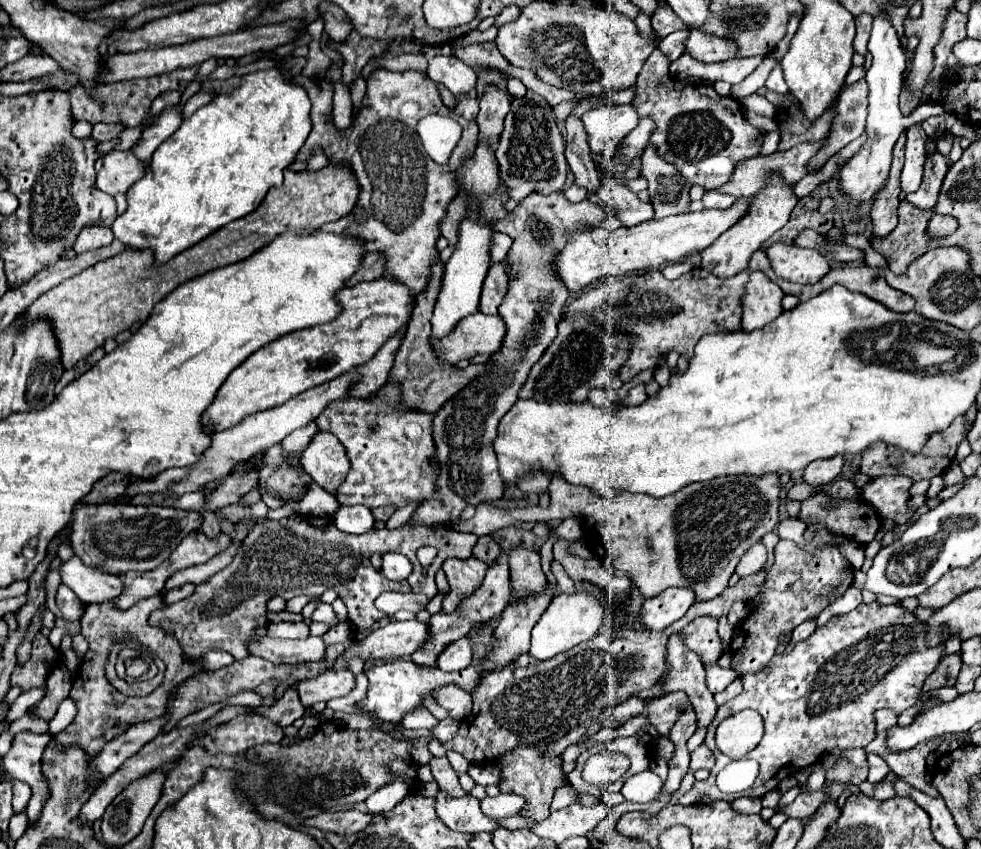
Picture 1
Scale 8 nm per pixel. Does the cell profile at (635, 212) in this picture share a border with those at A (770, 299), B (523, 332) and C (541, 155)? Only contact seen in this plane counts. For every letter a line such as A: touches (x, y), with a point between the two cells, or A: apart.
A: apart
B: touches (603, 208)
C: apart

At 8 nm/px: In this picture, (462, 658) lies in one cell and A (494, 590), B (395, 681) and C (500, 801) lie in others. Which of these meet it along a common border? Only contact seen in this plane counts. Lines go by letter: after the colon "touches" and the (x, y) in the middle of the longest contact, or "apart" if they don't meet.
A: touches (447, 647)
B: touches (465, 667)
C: apart

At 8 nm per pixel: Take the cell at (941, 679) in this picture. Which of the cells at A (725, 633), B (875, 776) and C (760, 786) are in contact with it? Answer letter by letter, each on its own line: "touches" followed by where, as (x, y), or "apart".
A: apart
B: apart
C: touches (929, 675)

